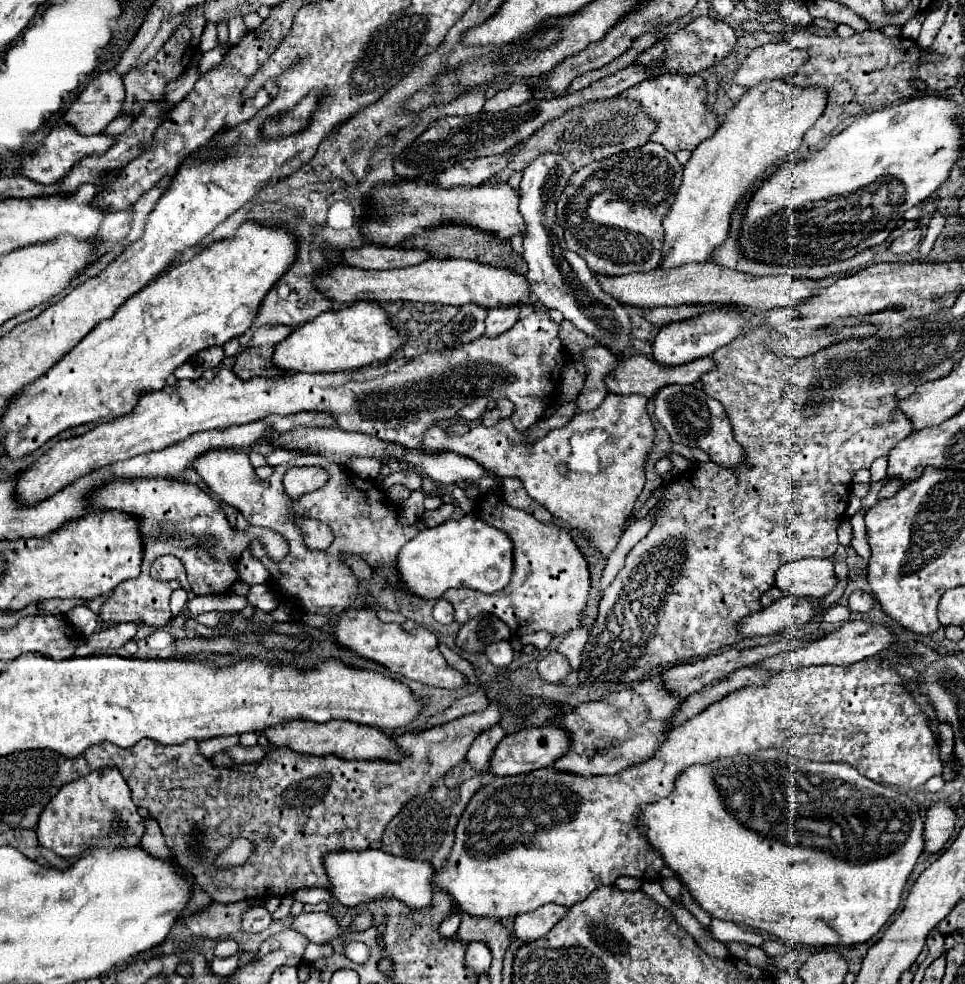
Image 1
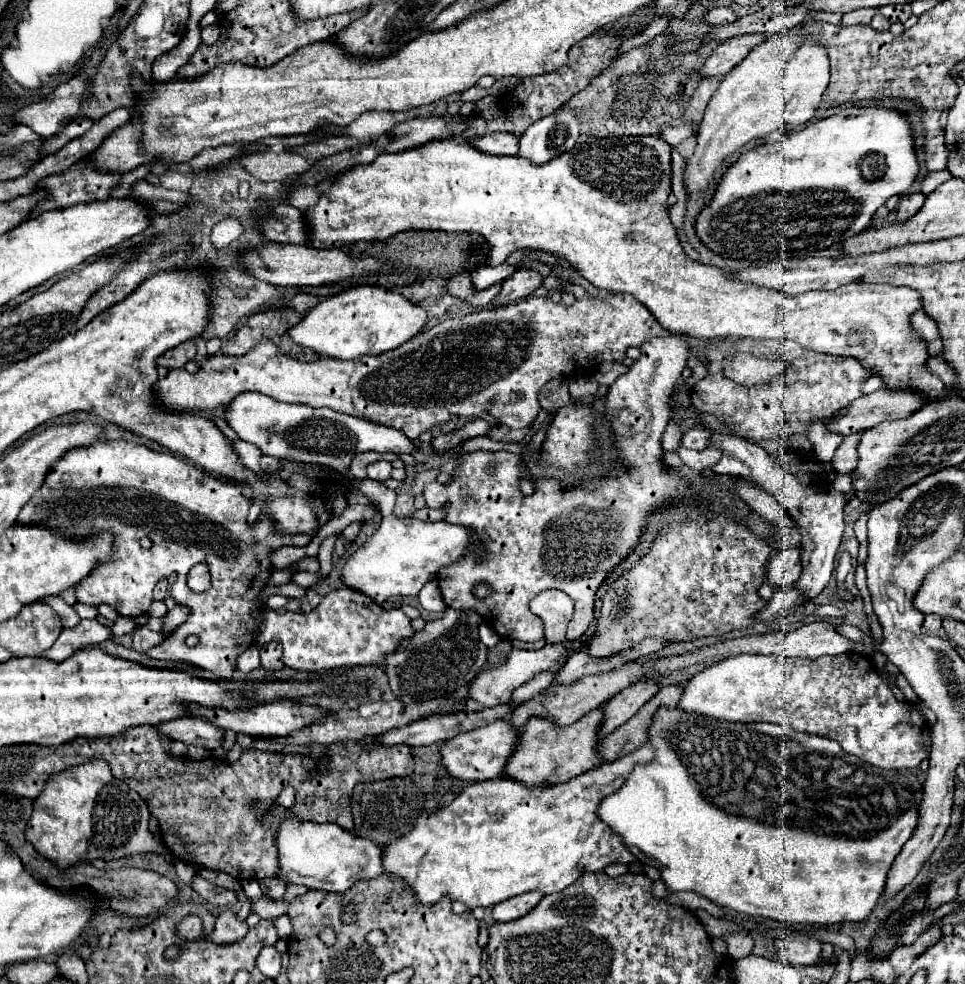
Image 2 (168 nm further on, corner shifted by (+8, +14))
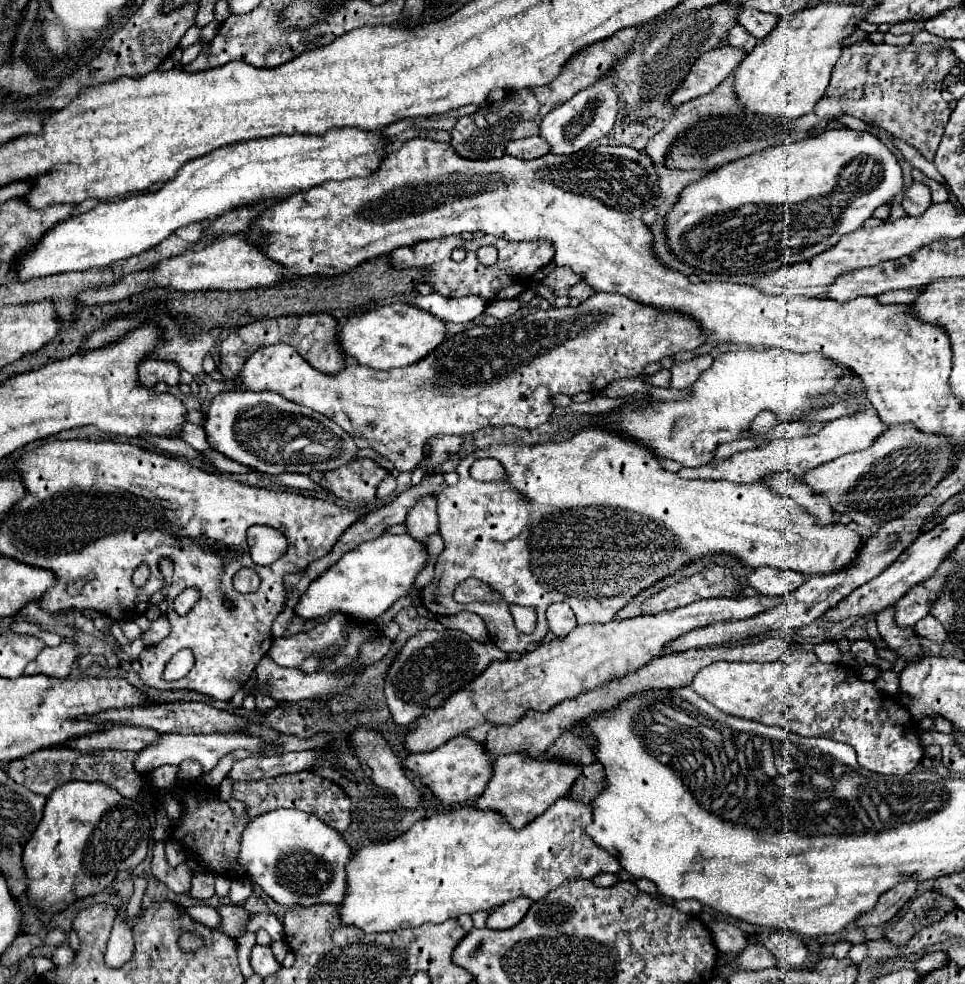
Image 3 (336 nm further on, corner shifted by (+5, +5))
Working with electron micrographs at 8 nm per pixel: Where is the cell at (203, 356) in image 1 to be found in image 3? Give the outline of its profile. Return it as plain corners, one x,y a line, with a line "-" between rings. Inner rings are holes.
147,359
137,365
137,375
139,385
143,387
155,387
157,383
167,383
169,387
179,385
179,369
175,367
175,363
169,361

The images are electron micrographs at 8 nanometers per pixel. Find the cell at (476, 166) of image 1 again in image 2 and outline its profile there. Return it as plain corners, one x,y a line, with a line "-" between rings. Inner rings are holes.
492,132
466,142
490,156
514,156
518,152
518,136
510,132

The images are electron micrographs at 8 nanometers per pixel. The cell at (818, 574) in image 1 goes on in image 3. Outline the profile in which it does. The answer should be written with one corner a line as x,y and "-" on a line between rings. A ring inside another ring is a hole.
771,567
753,569
749,575
745,575
745,585
769,597
785,597
793,593
797,587
801,587
803,581
805,577
797,575
795,571
777,571

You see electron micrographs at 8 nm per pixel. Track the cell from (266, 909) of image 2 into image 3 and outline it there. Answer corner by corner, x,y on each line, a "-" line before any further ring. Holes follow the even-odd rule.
219,905
217,907
219,915
221,915
221,925
217,927
217,931
229,935
231,939
237,939
245,933
245,923
249,919
249,911
245,911
243,907
237,905

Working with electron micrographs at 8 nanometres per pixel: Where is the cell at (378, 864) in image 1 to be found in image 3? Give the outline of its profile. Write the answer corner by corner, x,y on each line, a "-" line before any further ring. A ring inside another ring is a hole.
275,809
249,821
241,833
241,851
237,855
239,873
261,887
279,905
317,905
317,903
337,903
345,895
345,863
351,859
351,847
343,843
341,835
319,821
311,813
299,809

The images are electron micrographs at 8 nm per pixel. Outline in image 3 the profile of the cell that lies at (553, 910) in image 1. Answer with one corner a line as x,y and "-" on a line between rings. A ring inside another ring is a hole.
517,897
517,899
513,899
513,901
509,901
509,903
493,909
493,911
489,913
485,925
487,925
489,929
511,929
513,925
517,925
517,923
525,917
525,913
527,913
527,909
531,907
531,903
533,903
531,899

